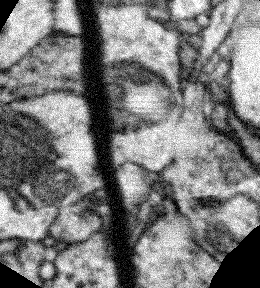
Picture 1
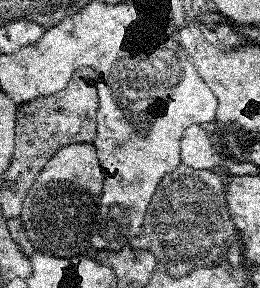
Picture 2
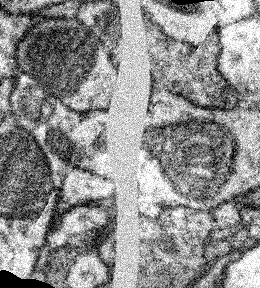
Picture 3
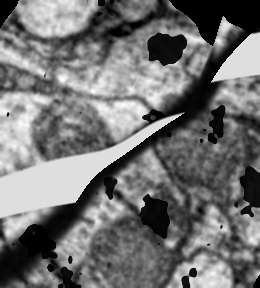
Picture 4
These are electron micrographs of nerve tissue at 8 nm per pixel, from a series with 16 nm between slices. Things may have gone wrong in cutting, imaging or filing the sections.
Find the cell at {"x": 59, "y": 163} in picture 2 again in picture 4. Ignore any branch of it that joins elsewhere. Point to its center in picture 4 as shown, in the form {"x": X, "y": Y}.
{"x": 124, "y": 254}

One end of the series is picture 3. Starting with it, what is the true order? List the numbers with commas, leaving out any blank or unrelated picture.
3, 1, 2, 4

